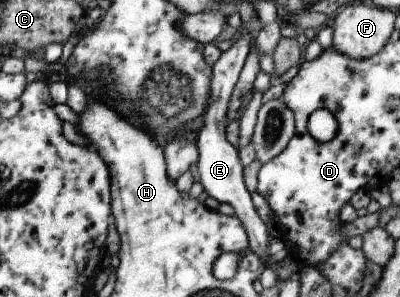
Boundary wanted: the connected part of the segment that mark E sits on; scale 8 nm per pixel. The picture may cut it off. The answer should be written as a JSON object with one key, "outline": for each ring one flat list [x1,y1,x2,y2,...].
{"outline":[[241,28,237,30,240,38,236,40,227,50,221,52,218,60,212,65,207,109,202,114,202,126,198,132,196,145,198,148,197,170,198,180,202,184,204,191,211,200,219,204,229,204,233,208,234,215,245,229,250,249,262,260,267,258,266,246,269,236,265,231,265,223,257,216,250,194,245,189,243,178,241,177,241,166,238,152,225,137,225,126,228,111,228,104,233,87,237,82,244,60,248,55,249,36]]}

